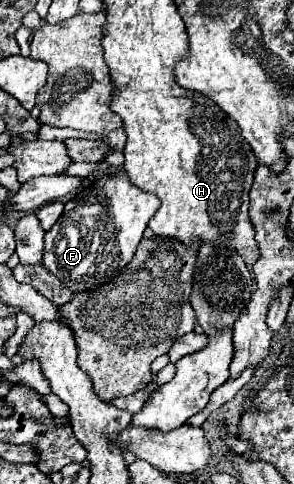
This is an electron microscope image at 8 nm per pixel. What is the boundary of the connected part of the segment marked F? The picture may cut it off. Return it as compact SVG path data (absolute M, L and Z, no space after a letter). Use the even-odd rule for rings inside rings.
M125 171L99 173L87 187L65 203L65 211L45 233L45 267L65 281L71 291L87 291L91 285L111 281L131 261L143 231L159 209L159 199L131 185ZM89 229L89 237L87 237Z

